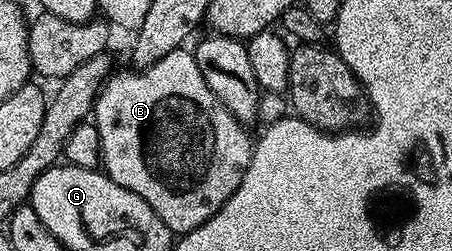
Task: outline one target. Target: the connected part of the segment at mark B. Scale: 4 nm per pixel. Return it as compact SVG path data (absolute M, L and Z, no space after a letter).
M188 48L171 51L155 64L133 72L137 73L114 72L97 95L91 121L99 131L99 161L119 187L135 191L174 234L184 235L207 223L231 199L251 163L255 141L249 138L248 128L215 99Z

